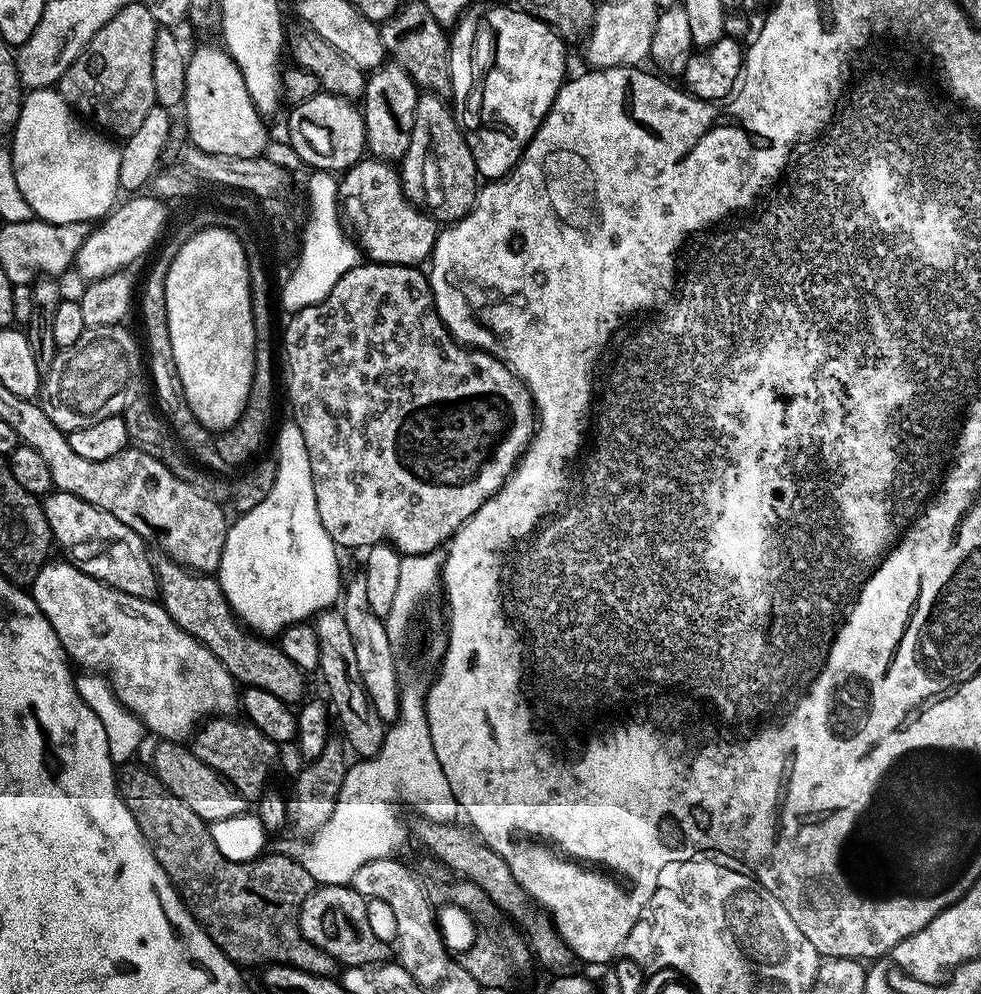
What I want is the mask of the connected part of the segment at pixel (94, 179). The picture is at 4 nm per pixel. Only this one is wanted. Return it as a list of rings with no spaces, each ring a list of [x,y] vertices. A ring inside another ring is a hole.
[[[55,87],[34,88],[25,95],[22,114],[18,114],[16,129],[10,133],[10,140],[14,179],[37,221],[44,220],[45,225],[88,224],[103,220],[112,211],[118,200],[116,192],[121,191],[117,141],[85,123]]]

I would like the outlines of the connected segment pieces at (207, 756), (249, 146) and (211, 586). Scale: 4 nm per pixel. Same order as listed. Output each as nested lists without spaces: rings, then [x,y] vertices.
[[[208,718],[195,729],[190,740],[192,752],[206,766],[220,772],[232,783],[245,800],[252,802],[269,787],[268,775],[276,764],[278,745],[266,734],[259,732],[253,724],[237,718]]]
[[[204,44],[201,48],[191,49],[186,66],[186,94],[182,105],[182,113],[188,119],[188,136],[191,147],[202,150],[206,154],[224,154],[230,158],[254,158],[263,156],[270,141],[265,117],[254,106],[250,98],[250,90],[246,90],[246,82],[240,73],[240,67],[232,61],[232,56],[223,47],[215,48],[212,44]]]
[[[163,554],[155,557],[153,563],[158,598],[171,620],[195,640],[202,642],[222,662],[236,683],[243,687],[267,690],[293,706],[303,701],[306,680],[303,672],[294,666],[290,658],[286,658],[277,643],[266,641],[269,639],[256,635],[241,624],[213,575],[182,568]]]

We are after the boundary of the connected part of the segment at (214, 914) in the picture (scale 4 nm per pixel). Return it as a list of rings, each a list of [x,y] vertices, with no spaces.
[[[140,762],[119,765],[116,792],[126,802],[126,810],[134,814],[142,838],[146,838],[154,858],[166,870],[192,917],[204,927],[204,933],[237,966],[279,962],[315,976],[335,977],[338,965],[334,957],[306,942],[300,933],[300,902],[314,887],[303,863],[288,856],[269,854],[261,854],[245,864],[230,862],[214,846],[211,827],[186,802],[174,798],[155,772],[145,765],[144,768]]]

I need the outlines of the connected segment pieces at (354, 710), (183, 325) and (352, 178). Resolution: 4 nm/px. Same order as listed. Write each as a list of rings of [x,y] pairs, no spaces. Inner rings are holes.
[[[331,607],[314,617],[314,625],[318,634],[318,654],[320,655],[318,676],[324,679],[324,684],[328,687],[326,696],[334,709],[335,719],[336,716],[340,719],[340,728],[344,731],[345,736],[343,739],[351,751],[353,748],[357,752],[357,757],[376,756],[384,741],[386,724],[385,721],[378,718],[374,706],[362,686],[362,673],[358,671],[354,642],[350,638],[346,618],[335,607]]]
[[[213,227],[202,229],[200,233],[194,234],[192,238],[183,244],[174,254],[174,262],[170,262],[170,270],[166,274],[164,283],[164,313],[168,315],[168,346],[170,349],[170,364],[174,369],[174,376],[180,379],[180,388],[184,391],[184,400],[192,411],[191,419],[209,433],[219,434],[234,422],[242,414],[246,406],[247,395],[250,394],[251,376],[254,374],[255,364],[255,326],[251,314],[251,278],[248,273],[248,255],[244,253],[244,244],[239,235],[231,227]]]
[[[365,158],[349,168],[338,180],[338,203],[340,219],[347,231],[354,237],[361,253],[369,261],[378,264],[410,264],[420,266],[431,257],[438,235],[437,221],[425,212],[415,208],[406,198],[400,185],[400,173],[387,160]]]

